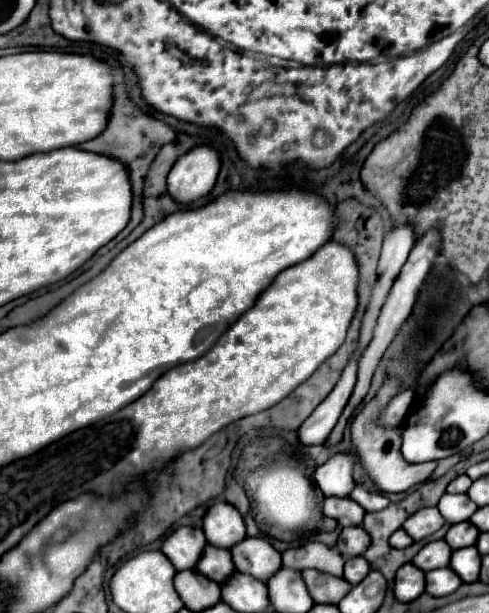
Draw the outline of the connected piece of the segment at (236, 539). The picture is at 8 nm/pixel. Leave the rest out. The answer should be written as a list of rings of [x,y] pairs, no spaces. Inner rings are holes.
[[[217,501],[203,517],[203,531],[209,543],[225,549],[231,549],[247,537],[245,523],[239,511],[233,505],[221,501]]]

